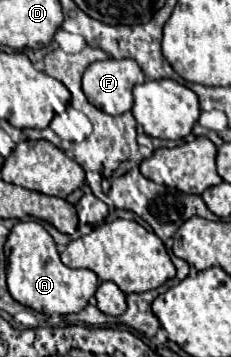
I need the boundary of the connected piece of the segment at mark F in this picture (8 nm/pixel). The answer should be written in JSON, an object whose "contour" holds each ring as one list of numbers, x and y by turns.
{"contour":[[107,58,103,62,93,62,83,74,83,92,87,100,111,114,123,114,133,106,133,86,145,80,139,64,135,60]]}

